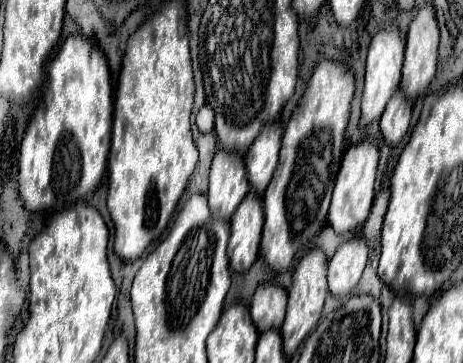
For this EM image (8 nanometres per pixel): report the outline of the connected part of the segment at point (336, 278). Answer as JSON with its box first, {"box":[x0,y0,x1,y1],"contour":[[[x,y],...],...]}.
{"box":[329,238,367,298],"contour":[[[353,238],[341,244],[329,262],[329,292],[335,298],[347,296],[359,282],[367,264],[367,244],[361,238]]]}

